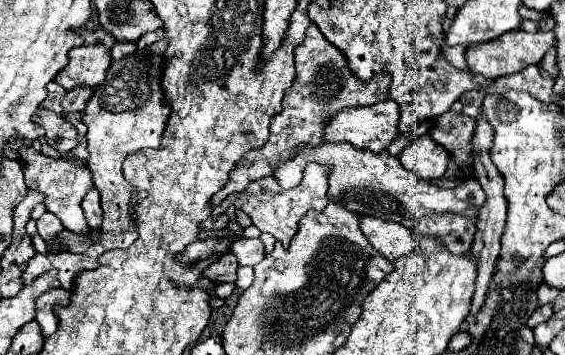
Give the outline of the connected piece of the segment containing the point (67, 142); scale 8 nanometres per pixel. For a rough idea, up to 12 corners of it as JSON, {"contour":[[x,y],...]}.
{"contour":[[42,109],[34,121],[60,153],[78,145],[76,129],[60,115]]}

